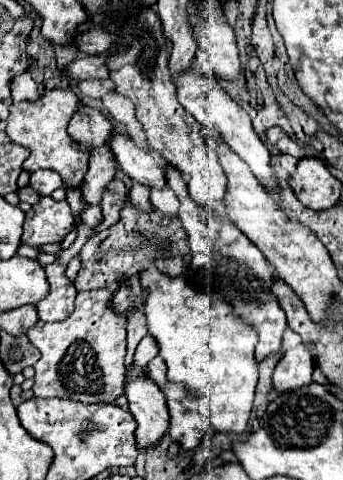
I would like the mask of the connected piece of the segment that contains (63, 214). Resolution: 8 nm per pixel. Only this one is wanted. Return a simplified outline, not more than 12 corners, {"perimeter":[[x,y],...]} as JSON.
{"perimeter":[[41,197],[23,243],[61,243],[73,229],[67,199]]}

